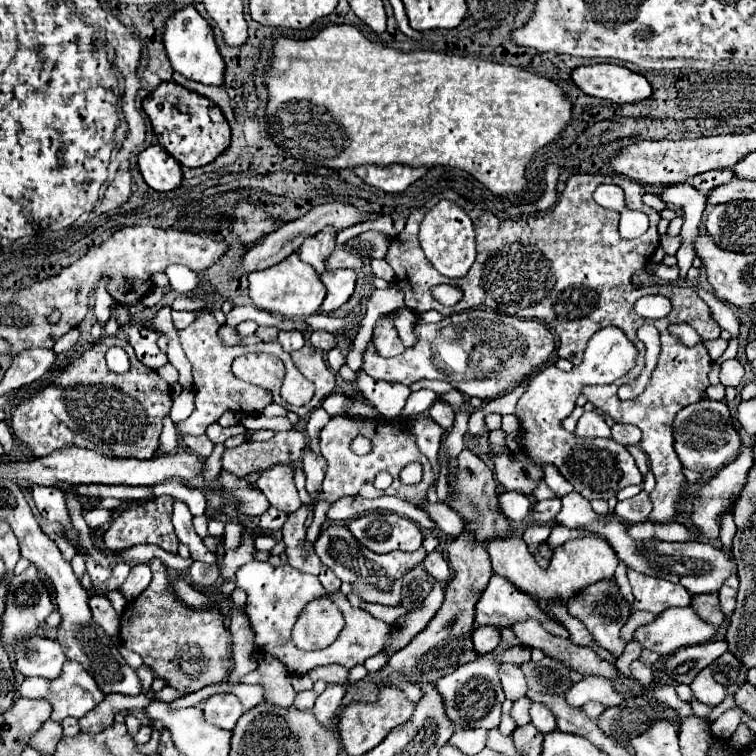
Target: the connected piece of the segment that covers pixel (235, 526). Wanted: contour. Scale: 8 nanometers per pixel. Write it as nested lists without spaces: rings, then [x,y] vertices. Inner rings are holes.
[[[228,521],[224,527],[224,545],[226,549],[234,549],[240,545],[240,537],[242,537],[243,525],[241,523]]]

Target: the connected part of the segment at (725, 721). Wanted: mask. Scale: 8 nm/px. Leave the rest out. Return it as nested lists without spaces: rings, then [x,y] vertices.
[[[734,707],[734,709],[726,711],[722,717],[718,717],[714,723],[710,723],[710,729],[714,731],[714,735],[718,739],[730,739],[732,733],[736,731],[738,723],[740,723],[740,709]]]

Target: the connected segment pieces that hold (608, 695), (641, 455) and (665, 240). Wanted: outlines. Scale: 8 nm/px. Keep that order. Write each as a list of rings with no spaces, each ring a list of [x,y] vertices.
[[[586,677],[572,685],[572,689],[564,697],[572,707],[582,707],[588,701],[598,701],[602,705],[614,707],[624,701],[624,697],[612,687],[612,681],[604,677]]]
[[[632,445],[632,447],[626,447],[630,453],[632,453],[632,457],[634,457],[634,461],[636,461],[636,465],[638,465],[638,469],[642,471],[642,475],[646,475],[648,473],[648,457],[646,457],[646,453],[638,447],[638,445]]]
[[[662,235],[662,239],[660,239],[660,245],[664,247],[664,251],[666,251],[668,255],[674,255],[674,253],[678,251],[680,243],[682,243],[682,239],[680,239],[680,237],[670,237],[670,235]]]

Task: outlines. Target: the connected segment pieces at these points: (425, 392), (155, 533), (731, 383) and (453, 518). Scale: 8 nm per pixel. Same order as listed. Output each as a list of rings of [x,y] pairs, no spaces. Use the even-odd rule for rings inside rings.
[[[420,389],[416,393],[410,393],[404,409],[402,409],[402,417],[404,419],[414,419],[416,415],[422,415],[424,411],[428,411],[436,401],[436,393],[430,389]]]
[[[158,497],[158,499],[150,499],[150,501],[132,503],[130,509],[122,511],[112,521],[110,529],[104,533],[104,545],[112,551],[122,551],[122,549],[130,549],[140,543],[154,543],[170,553],[176,553],[180,541],[172,527],[172,501],[174,501],[172,497]]]
[[[730,359],[730,361],[724,361],[722,363],[722,369],[720,369],[720,383],[724,387],[734,387],[738,389],[742,385],[742,377],[744,377],[744,367],[738,359]]]
[[[426,501],[422,505],[422,509],[432,517],[432,521],[436,521],[438,529],[442,533],[446,533],[448,537],[456,539],[456,537],[460,537],[464,533],[462,517],[448,503],[430,503],[430,501]]]

